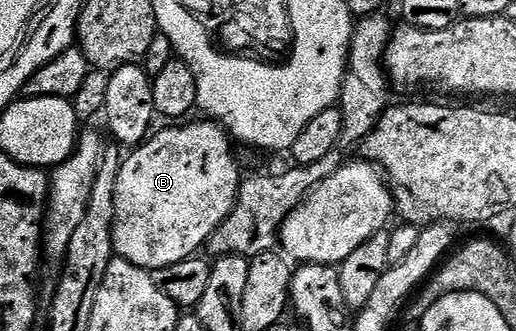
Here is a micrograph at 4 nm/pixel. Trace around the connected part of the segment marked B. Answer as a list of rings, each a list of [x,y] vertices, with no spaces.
[[[202,120],[171,124],[160,134],[152,133],[119,163],[115,193],[115,253],[129,264],[143,270],[160,270],[169,264],[198,255],[207,245],[213,231],[227,219],[239,198],[239,162],[231,151],[233,139],[218,122]]]

